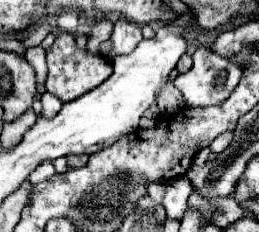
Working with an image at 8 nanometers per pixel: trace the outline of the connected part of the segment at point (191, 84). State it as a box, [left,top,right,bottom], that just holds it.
[174,42,242,106]

